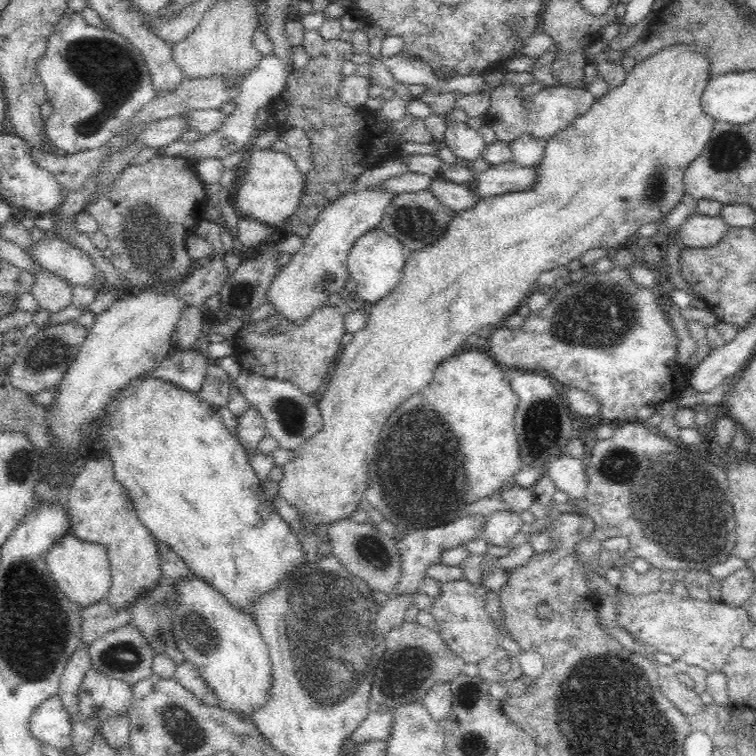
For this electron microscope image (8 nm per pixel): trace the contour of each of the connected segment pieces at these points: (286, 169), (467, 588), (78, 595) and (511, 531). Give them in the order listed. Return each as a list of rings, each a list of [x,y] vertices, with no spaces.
[[[255,148],[251,150],[249,163],[249,167],[241,173],[238,196],[233,205],[240,208],[244,217],[268,225],[272,231],[282,229],[298,212],[308,176],[286,152]]]
[[[468,581],[441,583],[441,595],[434,599],[429,610],[437,620],[436,629],[444,642],[465,662],[478,664],[488,658],[498,647],[503,633],[509,634],[504,617],[493,617],[486,611],[486,595],[492,592],[486,583],[472,584]]]
[[[69,532],[48,552],[45,563],[56,586],[72,604],[83,609],[107,598],[112,577],[111,564],[104,546],[82,542]]]
[[[494,512],[486,516],[484,529],[485,542],[488,545],[498,546],[512,550],[512,539],[520,531],[520,517],[516,513]]]

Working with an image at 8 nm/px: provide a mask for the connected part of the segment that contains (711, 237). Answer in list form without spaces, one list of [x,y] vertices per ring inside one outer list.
[[[692,214],[676,231],[685,248],[707,248],[718,244],[729,232],[722,218]]]

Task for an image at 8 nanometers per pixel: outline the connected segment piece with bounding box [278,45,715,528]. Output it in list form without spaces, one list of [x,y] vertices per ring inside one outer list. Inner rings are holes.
[[[674,45],[660,50],[653,57],[636,63],[634,69],[626,75],[624,84],[615,89],[610,89],[608,94],[599,100],[595,100],[586,114],[579,116],[573,125],[565,131],[557,132],[545,143],[544,158],[536,166],[538,171],[537,183],[527,191],[508,193],[505,195],[483,197],[476,205],[464,212],[456,213],[452,224],[448,226],[444,238],[440,242],[434,242],[434,246],[426,246],[426,250],[409,254],[402,271],[402,278],[391,294],[374,305],[369,305],[369,320],[365,327],[355,332],[353,340],[341,350],[340,360],[336,366],[325,392],[319,400],[319,407],[324,419],[324,426],[312,438],[309,438],[302,446],[299,446],[288,463],[282,465],[283,477],[279,483],[279,495],[288,505],[296,509],[302,519],[316,525],[335,523],[350,519],[364,499],[364,493],[368,486],[368,469],[375,459],[377,446],[380,440],[380,432],[387,423],[388,418],[396,412],[396,409],[406,402],[410,396],[424,390],[436,372],[436,368],[446,360],[455,357],[467,342],[466,338],[476,334],[486,326],[499,327],[510,315],[514,315],[517,309],[525,303],[529,294],[537,286],[536,282],[540,274],[554,270],[560,266],[567,266],[574,260],[580,259],[588,250],[603,248],[614,251],[622,246],[627,246],[630,240],[637,237],[639,230],[647,224],[658,224],[682,200],[686,194],[683,174],[695,158],[704,150],[711,137],[715,122],[702,111],[701,98],[703,90],[708,84],[708,61],[702,57],[702,53],[696,53],[692,47]]]

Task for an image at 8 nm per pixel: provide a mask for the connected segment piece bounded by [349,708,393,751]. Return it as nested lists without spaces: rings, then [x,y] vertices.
[[[383,708],[380,712],[370,712],[366,722],[356,730],[349,741],[350,750],[360,748],[368,742],[387,742],[392,727],[391,710]]]

